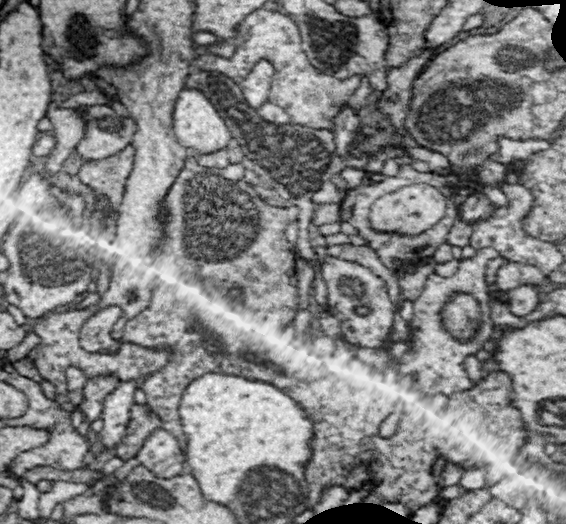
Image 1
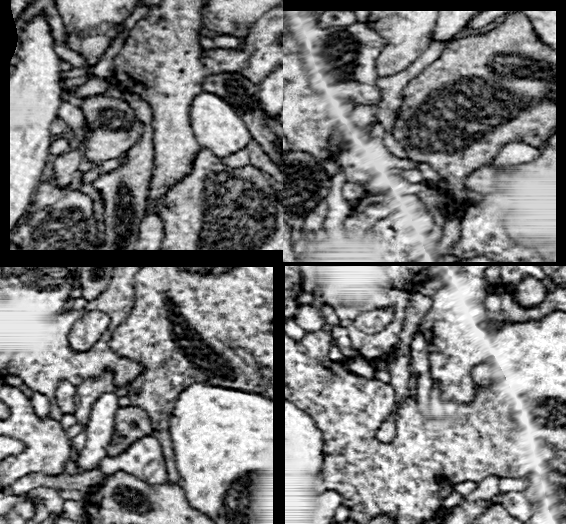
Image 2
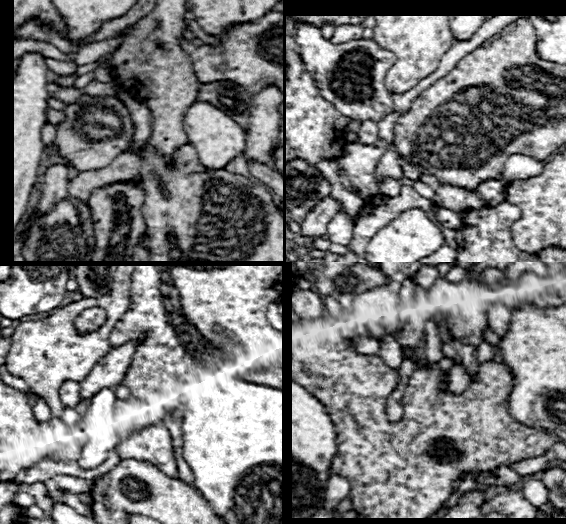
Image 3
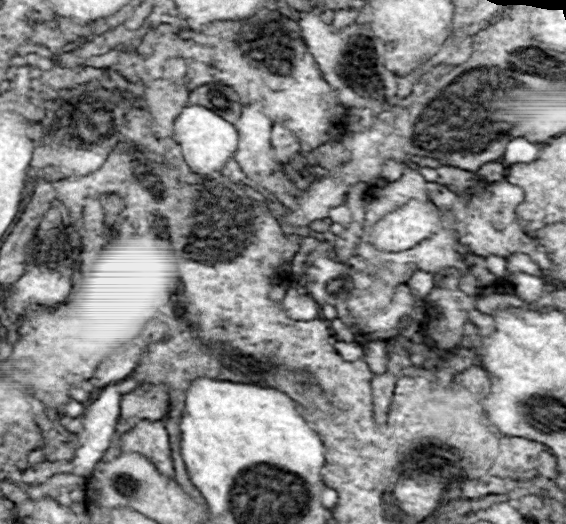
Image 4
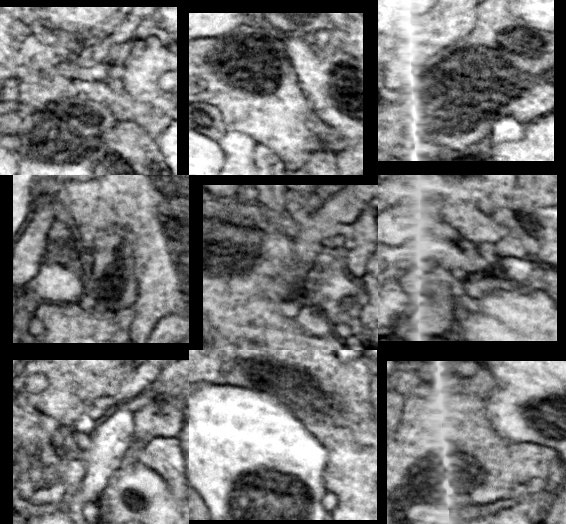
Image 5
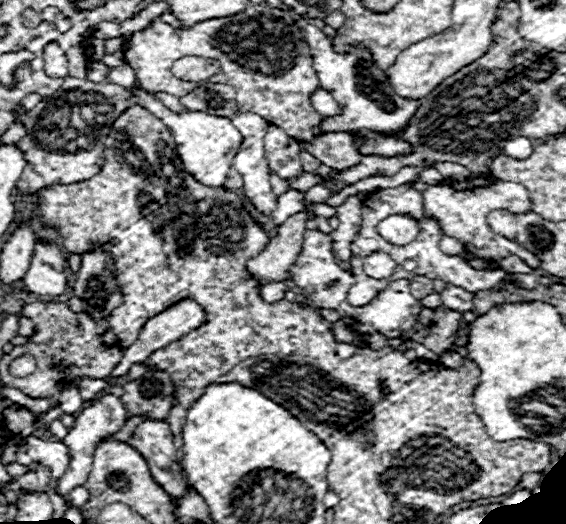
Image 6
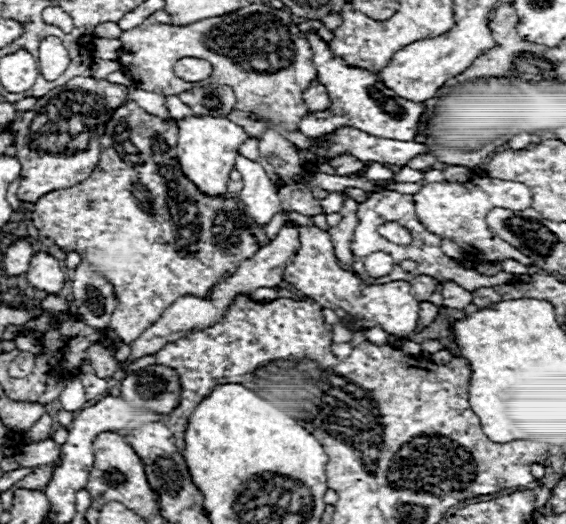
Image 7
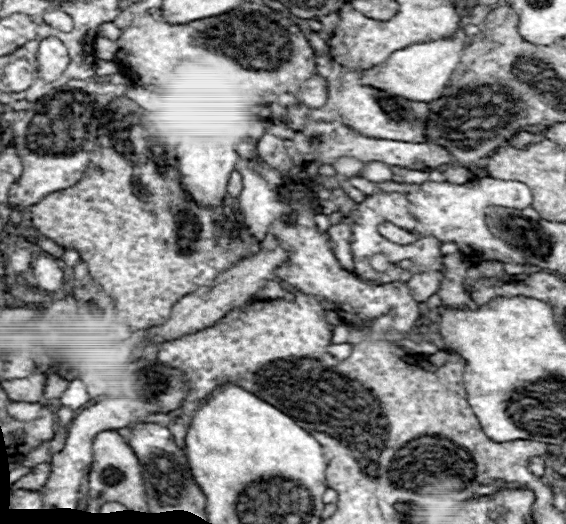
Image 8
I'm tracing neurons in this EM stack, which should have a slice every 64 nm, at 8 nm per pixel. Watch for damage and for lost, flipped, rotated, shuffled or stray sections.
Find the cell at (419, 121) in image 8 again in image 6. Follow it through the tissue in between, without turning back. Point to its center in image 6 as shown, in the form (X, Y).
(367, 101)

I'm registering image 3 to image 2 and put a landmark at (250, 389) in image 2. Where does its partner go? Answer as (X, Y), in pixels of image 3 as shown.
(260, 379)

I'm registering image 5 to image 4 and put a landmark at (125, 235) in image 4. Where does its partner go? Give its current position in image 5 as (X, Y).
(137, 235)

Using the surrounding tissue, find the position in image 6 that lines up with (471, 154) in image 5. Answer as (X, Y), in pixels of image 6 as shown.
(483, 175)

